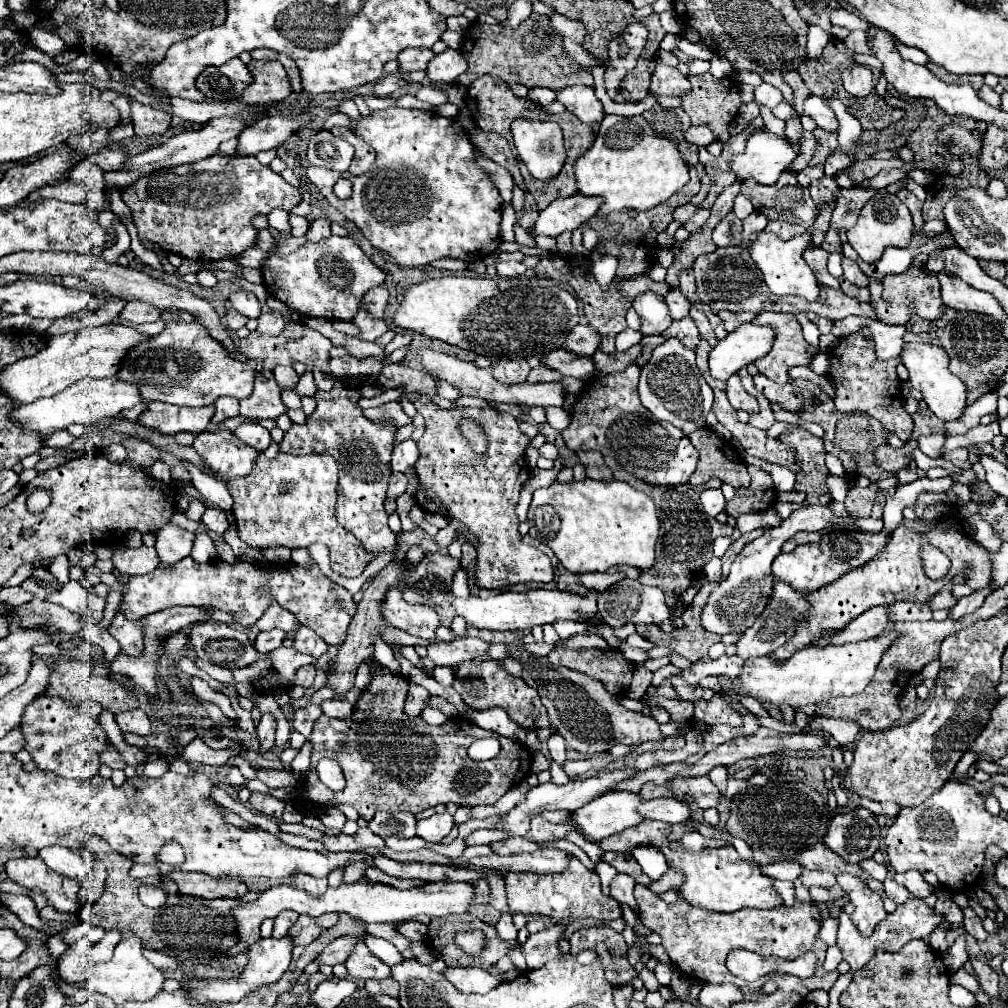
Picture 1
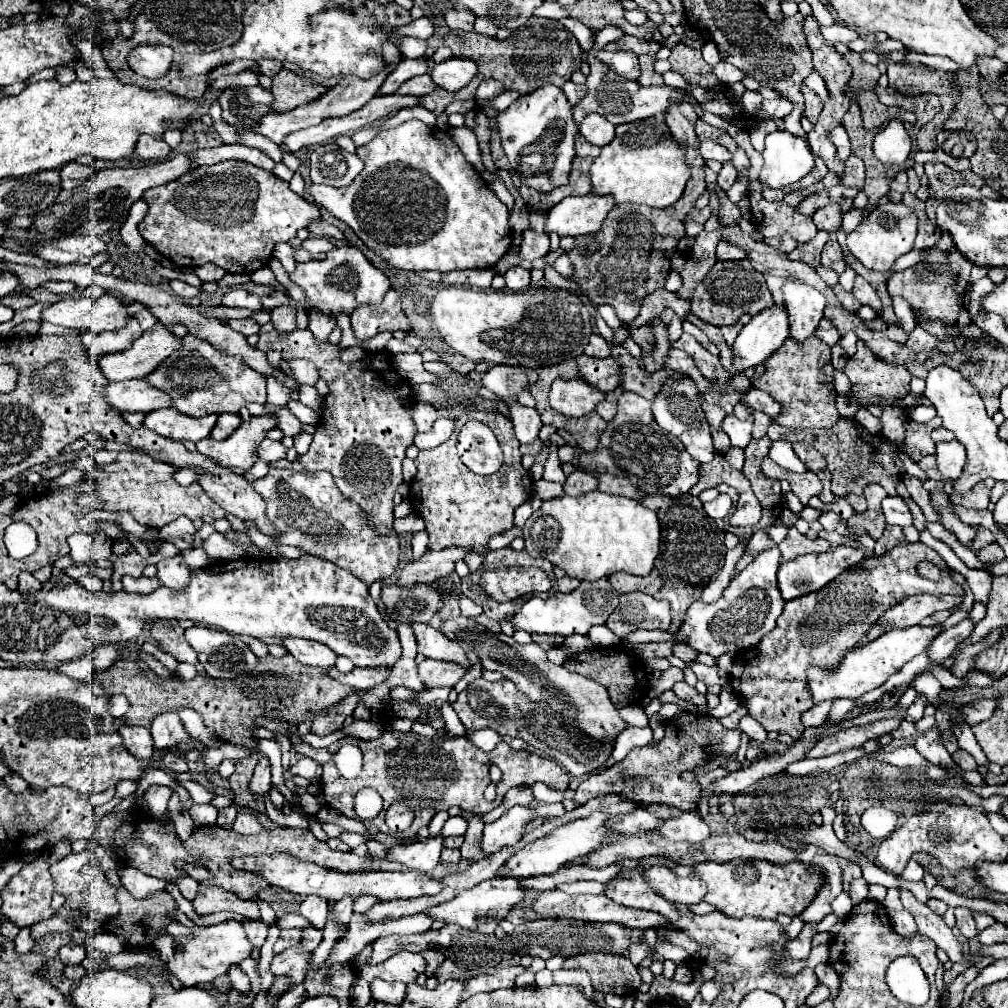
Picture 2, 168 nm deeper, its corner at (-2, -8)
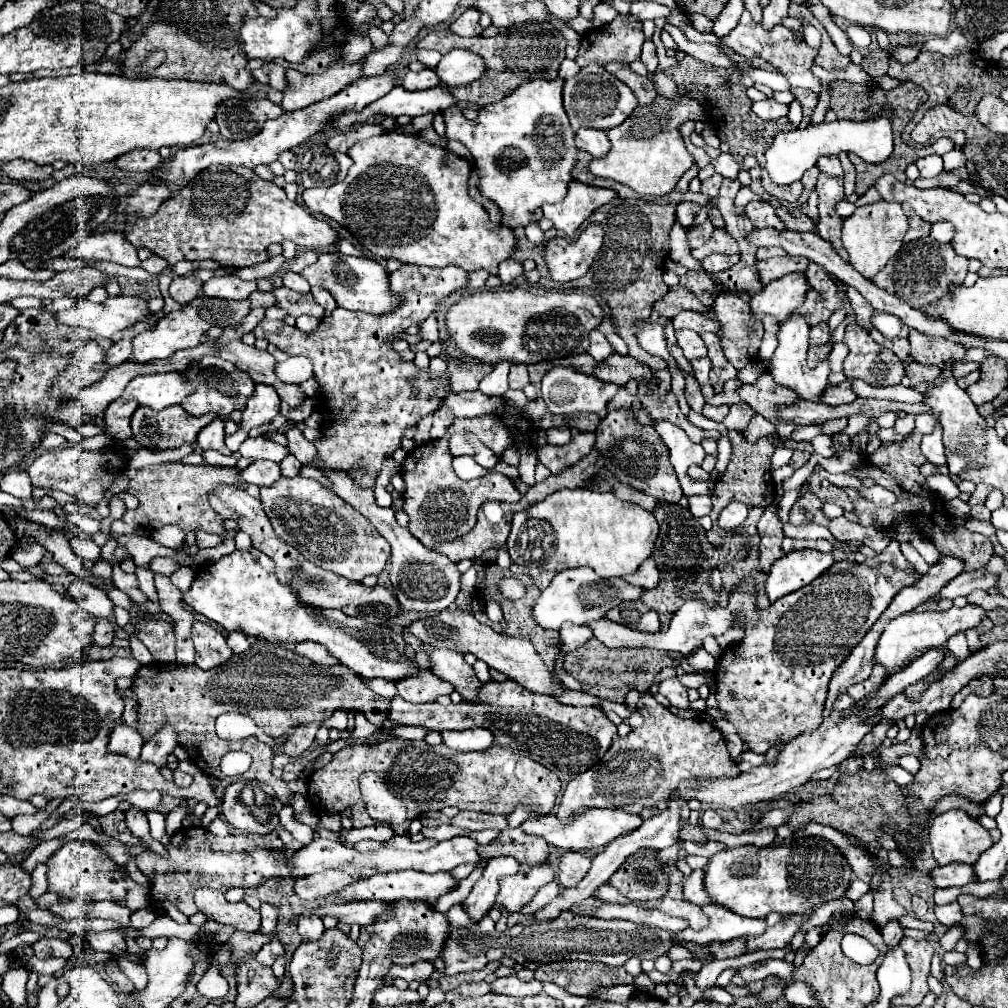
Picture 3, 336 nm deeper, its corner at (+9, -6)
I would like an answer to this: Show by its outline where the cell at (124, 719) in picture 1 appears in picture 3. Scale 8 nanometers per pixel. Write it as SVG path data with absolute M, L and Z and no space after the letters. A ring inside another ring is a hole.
M116 725L110 735L108 751L118 753L118 755L126 755L130 759L138 759L142 745L144 745L144 741L136 729L132 729L128 725Z

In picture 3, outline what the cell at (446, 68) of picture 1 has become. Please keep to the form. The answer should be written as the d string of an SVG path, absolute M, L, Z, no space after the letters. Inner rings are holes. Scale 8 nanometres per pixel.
M454 49L442 57L434 71L444 85L460 87L480 79L482 73L486 71L486 63L480 55L474 55L472 51Z

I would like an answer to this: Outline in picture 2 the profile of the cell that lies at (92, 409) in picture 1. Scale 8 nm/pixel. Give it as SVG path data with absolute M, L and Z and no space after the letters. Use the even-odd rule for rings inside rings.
M145 379L109 383L103 387L103 397L117 413L149 413L169 407L169 397L161 389L153 389Z

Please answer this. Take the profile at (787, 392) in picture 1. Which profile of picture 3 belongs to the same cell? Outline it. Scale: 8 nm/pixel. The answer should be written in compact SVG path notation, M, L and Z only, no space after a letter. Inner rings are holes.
M740 403L740 405L732 405L730 407L730 413L726 415L726 419L722 421L726 429L736 429L738 433L744 433L746 427L748 427L748 421L756 415L756 411L746 405L746 403Z

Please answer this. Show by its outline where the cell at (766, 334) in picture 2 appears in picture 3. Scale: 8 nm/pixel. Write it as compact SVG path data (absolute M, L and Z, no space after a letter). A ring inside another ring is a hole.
M788 273L776 281L770 281L760 293L756 293L750 307L758 319L768 313L778 321L786 321L788 315L804 303L808 291L810 285L806 281L806 273Z

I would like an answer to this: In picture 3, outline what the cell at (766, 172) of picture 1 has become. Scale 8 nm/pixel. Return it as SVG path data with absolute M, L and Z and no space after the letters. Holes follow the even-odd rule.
M886 117L866 121L832 121L832 123L810 123L806 129L782 131L774 137L766 149L766 171L776 185L790 185L798 181L806 169L814 167L822 155L854 153L866 163L882 163L892 155L892 125Z

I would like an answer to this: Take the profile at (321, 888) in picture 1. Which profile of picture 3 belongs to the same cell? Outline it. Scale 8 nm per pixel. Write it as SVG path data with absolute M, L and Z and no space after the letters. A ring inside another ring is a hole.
M300 917L298 921L298 933L304 941L316 941L324 933L324 925L320 917Z

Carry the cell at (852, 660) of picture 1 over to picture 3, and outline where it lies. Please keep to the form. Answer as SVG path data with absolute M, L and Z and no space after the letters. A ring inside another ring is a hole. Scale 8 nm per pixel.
M968 603L966 607L950 607L946 611L926 611L926 613L906 613L900 615L896 619L892 619L888 623L888 627L884 629L878 647L876 647L876 661L882 663L886 667L886 671L890 673L894 667L902 667L908 659L916 657L914 653L928 649L928 647L940 647L944 645L952 635L962 633L966 629L972 629L976 625L980 625L980 621L986 617L986 611L980 605L972 605Z

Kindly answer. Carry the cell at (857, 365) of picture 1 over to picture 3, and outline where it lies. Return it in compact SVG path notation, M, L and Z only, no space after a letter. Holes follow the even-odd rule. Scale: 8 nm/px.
M858 323L846 327L844 343L850 353L844 359L846 377L856 377L874 387L898 385L904 377L902 361L886 347L872 341L868 331L862 331Z

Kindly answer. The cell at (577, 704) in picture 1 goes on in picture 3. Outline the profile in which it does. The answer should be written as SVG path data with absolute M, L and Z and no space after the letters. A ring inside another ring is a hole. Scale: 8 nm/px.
M446 609L440 611L432 617L426 619L418 619L414 623L410 623L406 627L416 639L420 639L424 645L436 647L436 649L452 649L458 653L474 653L478 659L482 659L488 667L494 667L496 671L508 675L510 679L518 681L520 685L524 685L528 691L534 693L544 693L544 695L560 695L560 687L556 687L550 679L550 673L546 671L546 667L542 667L542 661L538 659L538 653L534 651L534 647L530 643L526 643L524 639L514 639L508 635L500 635L496 633L492 627L478 623L472 615L462 613L458 609Z

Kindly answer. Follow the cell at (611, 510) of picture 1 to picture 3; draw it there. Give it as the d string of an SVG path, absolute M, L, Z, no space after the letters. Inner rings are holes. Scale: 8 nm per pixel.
M562 489L514 515L506 547L512 563L516 565L538 565L554 573L570 567L590 567L600 577L624 577L628 573L634 573L640 563L652 555L656 539L658 523L654 515L644 511L636 503L622 501L614 493L598 493L590 489Z

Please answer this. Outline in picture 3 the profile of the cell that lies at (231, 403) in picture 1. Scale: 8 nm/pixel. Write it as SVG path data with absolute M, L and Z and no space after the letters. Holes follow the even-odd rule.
M214 419L210 425L206 425L198 433L196 445L200 449L214 449L214 451L218 451L222 455L230 455L228 447L224 445L224 421L222 419Z

